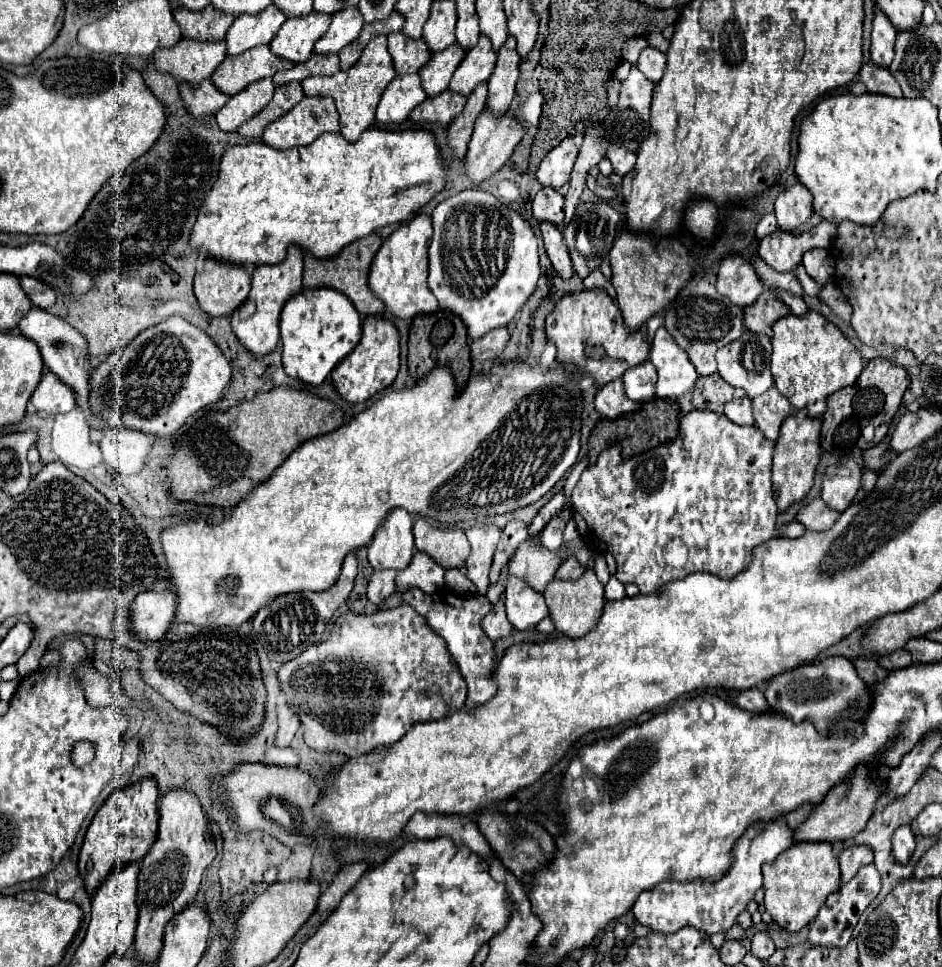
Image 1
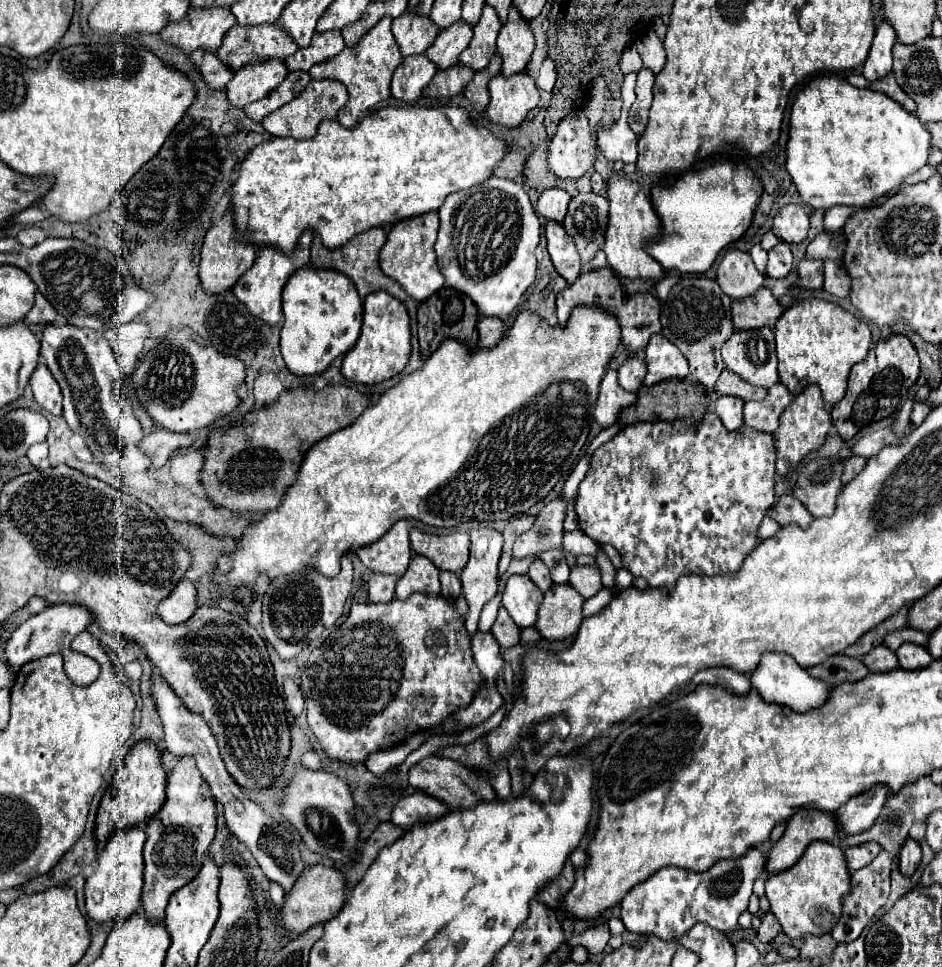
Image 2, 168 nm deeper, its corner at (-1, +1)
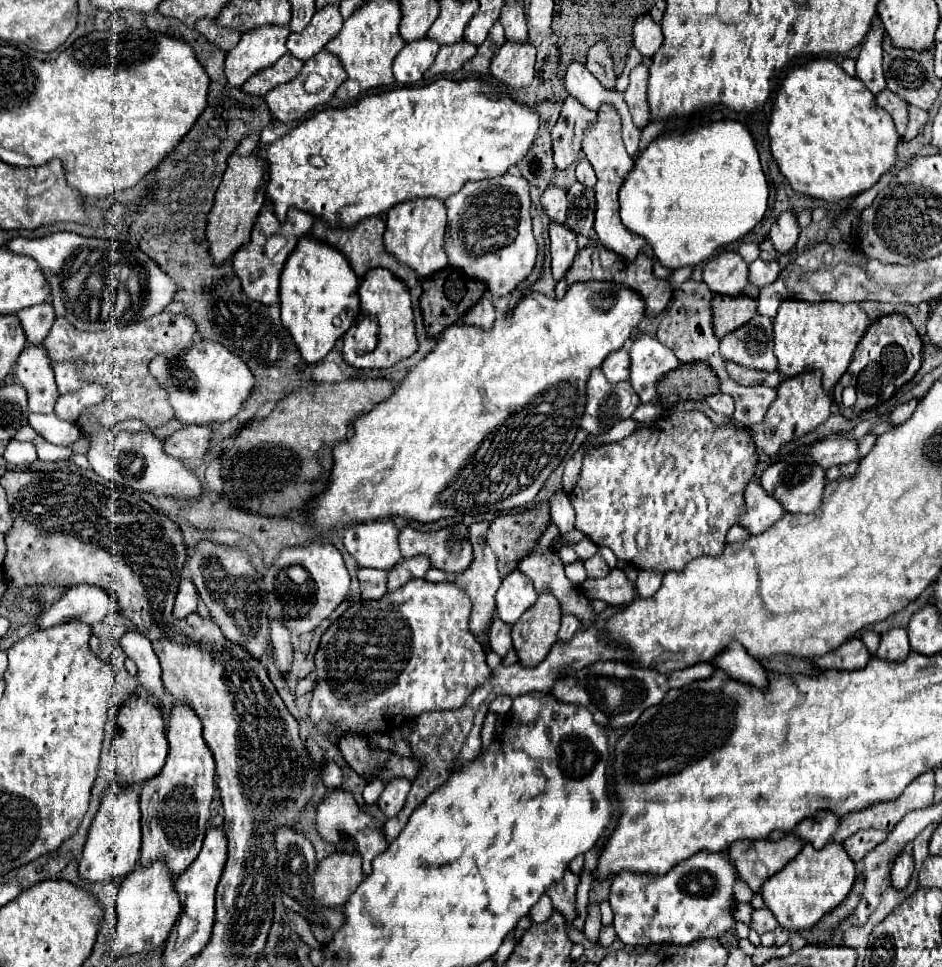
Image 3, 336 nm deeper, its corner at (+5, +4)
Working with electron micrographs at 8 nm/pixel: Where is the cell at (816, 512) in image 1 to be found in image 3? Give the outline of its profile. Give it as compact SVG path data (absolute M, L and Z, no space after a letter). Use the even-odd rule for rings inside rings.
M749 482L745 490L745 502L747 502L747 512L745 518L741 520L741 526L745 526L751 534L761 534L769 526L773 526L779 518L783 518L785 506L769 496L759 482Z

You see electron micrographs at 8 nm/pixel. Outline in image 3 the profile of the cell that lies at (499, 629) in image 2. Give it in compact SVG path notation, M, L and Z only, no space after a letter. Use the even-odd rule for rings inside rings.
M499 618L493 620L491 624L491 632L489 632L489 642L491 642L491 650L499 656L507 654L509 648L513 646L513 640L511 640L511 626L501 622Z

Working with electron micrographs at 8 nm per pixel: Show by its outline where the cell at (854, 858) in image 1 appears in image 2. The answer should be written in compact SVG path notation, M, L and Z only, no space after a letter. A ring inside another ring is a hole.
M863 843L863 845L857 845L857 847L847 847L845 849L845 859L847 859L847 865L849 865L849 871L857 871L865 865L869 865L881 851L881 845L879 843Z

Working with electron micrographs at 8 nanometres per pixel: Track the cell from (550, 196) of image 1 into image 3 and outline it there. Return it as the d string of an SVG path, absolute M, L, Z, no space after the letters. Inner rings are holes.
M549 186L541 194L541 208L543 208L543 214L549 216L553 222L563 224L565 222L565 212L567 212L565 190L561 190L557 186Z

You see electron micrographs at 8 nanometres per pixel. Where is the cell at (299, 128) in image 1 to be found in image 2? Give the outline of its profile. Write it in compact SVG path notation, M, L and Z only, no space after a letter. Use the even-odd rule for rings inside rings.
M309 81L309 85L303 89L303 93L299 93L299 97L295 97L293 101L289 101L287 105L279 107L275 113L267 115L261 123L263 127L275 135L275 137L293 137L293 139L307 139L313 137L317 131L317 125L323 119L335 119L337 111L347 103L347 89L341 81Z

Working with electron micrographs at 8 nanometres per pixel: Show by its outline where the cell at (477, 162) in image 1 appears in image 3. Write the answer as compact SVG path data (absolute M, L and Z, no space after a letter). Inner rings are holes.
M505 42L491 60L491 74L513 90L521 90L533 82L535 48L531 44Z

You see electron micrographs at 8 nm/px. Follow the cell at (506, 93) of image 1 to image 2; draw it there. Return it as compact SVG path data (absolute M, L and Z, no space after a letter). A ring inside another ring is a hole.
M511 5L507 23L501 27L497 37L497 49L503 59L503 69L507 77L523 71L529 63L529 57L535 49L535 37L529 23L523 19L519 9Z

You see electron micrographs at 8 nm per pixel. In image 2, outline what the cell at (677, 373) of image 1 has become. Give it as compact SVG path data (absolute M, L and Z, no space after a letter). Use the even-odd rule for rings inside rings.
M653 335L645 347L647 375L643 385L655 385L663 379L685 379L689 375L689 363L683 353L671 345L663 335Z

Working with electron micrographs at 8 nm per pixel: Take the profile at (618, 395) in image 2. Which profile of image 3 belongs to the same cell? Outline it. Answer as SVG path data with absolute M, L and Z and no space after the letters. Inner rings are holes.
M595 368L587 382L587 406L581 428L589 434L603 434L619 420L629 418L639 402L641 400L629 382L611 384L601 368Z

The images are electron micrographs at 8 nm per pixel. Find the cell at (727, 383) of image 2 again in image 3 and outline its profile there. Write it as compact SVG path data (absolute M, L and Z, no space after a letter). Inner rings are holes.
M727 362L727 372L729 372L729 378L733 382L737 382L739 386L769 386L769 388L777 388L781 376L779 372L759 372L759 370L751 370L751 368L745 368L745 366L739 366L735 362Z

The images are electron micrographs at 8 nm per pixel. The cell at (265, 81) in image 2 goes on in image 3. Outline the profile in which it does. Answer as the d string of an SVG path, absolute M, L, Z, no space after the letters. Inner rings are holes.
M263 26L261 30L251 30L249 34L241 34L241 40L237 44L237 48L233 48L233 52L227 54L225 60L225 76L229 86L233 88L241 88L253 74L273 66L287 50L285 50L285 38L289 36L289 28L285 26Z

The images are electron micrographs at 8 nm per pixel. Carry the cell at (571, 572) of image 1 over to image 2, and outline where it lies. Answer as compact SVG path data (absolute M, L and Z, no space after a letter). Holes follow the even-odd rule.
M577 565L571 569L571 579L569 579L571 587L577 589L579 595L583 595L585 599L593 597L603 585L601 585L601 573L597 565Z

